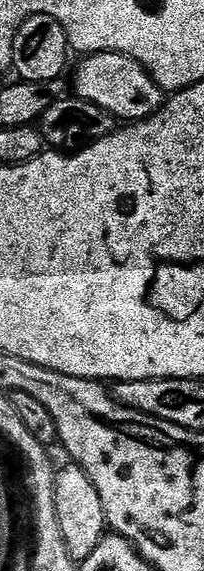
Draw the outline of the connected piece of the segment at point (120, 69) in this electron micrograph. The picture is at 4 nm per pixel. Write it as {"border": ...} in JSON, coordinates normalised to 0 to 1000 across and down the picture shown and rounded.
{"border":[[[510,88],[495,95],[426,96],[397,109],[412,110],[373,123],[368,170],[500,189],[574,210],[627,217],[686,214],[770,200],[814,177],[809,159],[706,124],[706,116],[637,98]]]}

